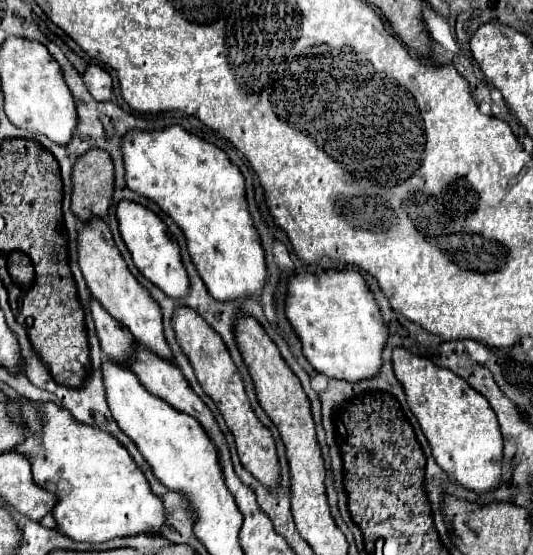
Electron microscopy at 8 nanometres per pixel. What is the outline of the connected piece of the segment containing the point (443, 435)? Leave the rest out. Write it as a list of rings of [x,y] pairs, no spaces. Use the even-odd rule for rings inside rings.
[[[405,349],[393,351],[393,369],[405,387],[407,403],[431,445],[437,465],[445,473],[453,475],[459,485],[477,495],[499,489],[503,469],[503,435],[487,399],[483,399],[483,395],[479,395],[453,371],[435,367],[429,359]]]

